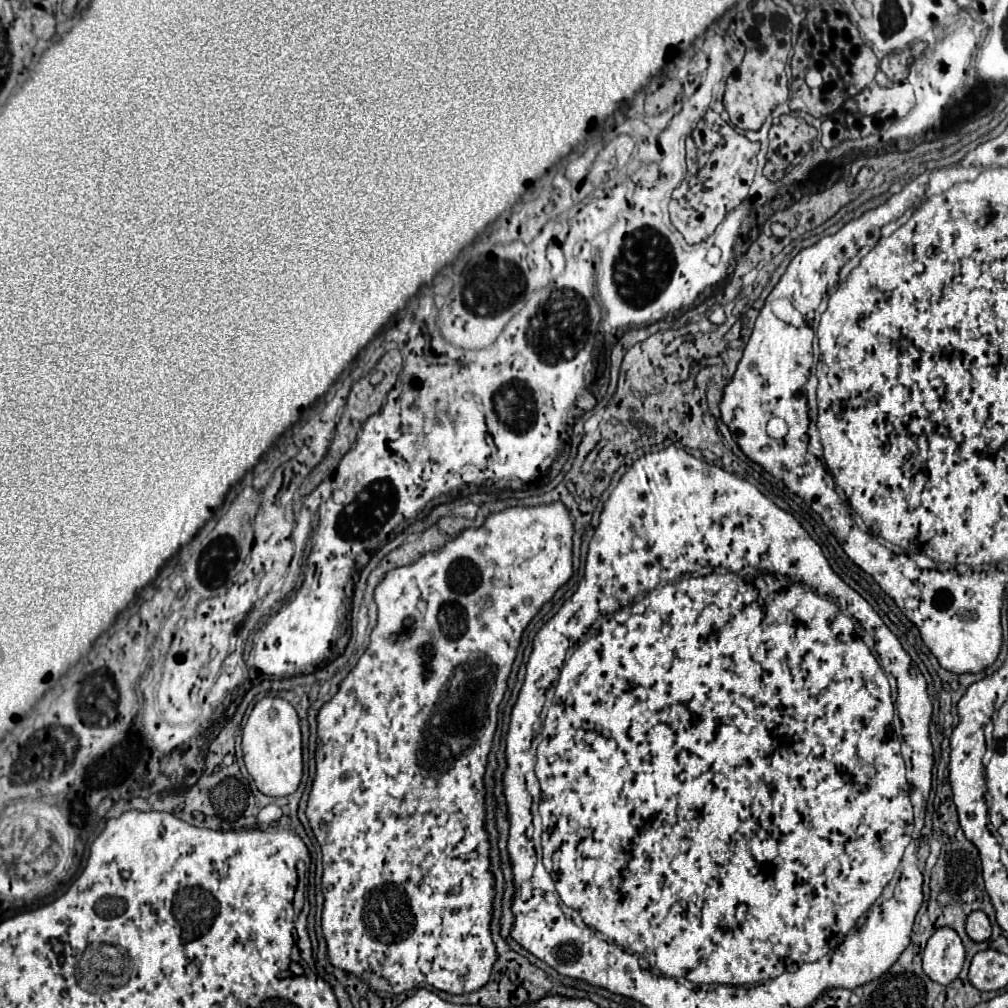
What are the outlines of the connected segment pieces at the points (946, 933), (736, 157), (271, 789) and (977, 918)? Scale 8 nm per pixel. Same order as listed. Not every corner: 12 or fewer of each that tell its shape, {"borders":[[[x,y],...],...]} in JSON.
{"borders":[[[939,928],[923,950],[925,974],[947,986],[965,962],[953,928]],[[707,110],[669,214],[689,244],[747,198],[759,142]],[[261,698],[243,726],[260,792],[294,793],[301,726],[283,698]],[[971,912],[967,934],[975,942],[991,936],[985,912]]]}

